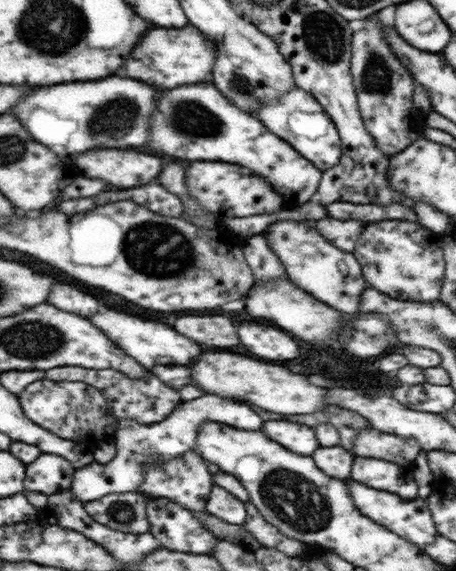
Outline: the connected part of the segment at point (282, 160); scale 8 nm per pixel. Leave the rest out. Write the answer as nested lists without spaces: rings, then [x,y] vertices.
[[[213,82],[185,84],[164,89],[157,106],[157,120],[149,132],[149,146],[163,154],[187,160],[221,160],[261,172],[263,180],[277,184],[277,193],[287,196],[289,204],[303,204],[316,197],[323,171],[297,152],[293,145],[269,130],[259,116],[251,116],[223,96]]]

